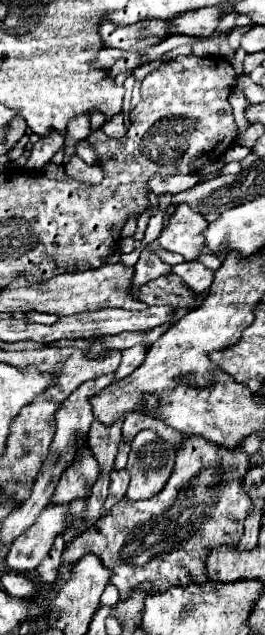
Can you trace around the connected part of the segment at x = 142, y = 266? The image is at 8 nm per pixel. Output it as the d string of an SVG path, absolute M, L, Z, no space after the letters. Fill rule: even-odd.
M145 246L145 250L141 252L139 262L135 264L135 276L133 276L133 280L139 280L141 284L145 284L145 282L149 282L149 280L153 280L157 276L167 274L169 270L171 270L171 266L165 264L165 262L161 262L161 258L149 246Z

